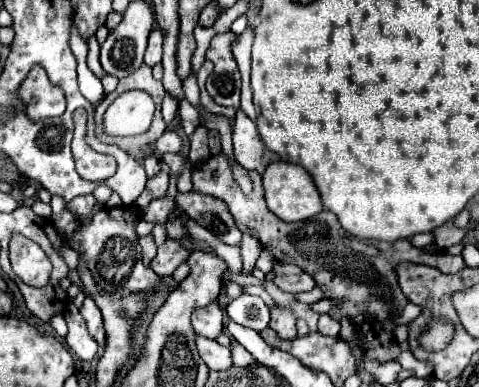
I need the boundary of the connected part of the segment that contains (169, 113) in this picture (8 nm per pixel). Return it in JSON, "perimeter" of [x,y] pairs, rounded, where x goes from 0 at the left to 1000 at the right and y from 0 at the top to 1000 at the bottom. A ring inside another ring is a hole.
{"perimeter":[[[347,240],[338,266],[336,292],[349,323],[357,320],[363,310],[372,276],[374,264],[370,256],[353,248],[353,243]]]}

